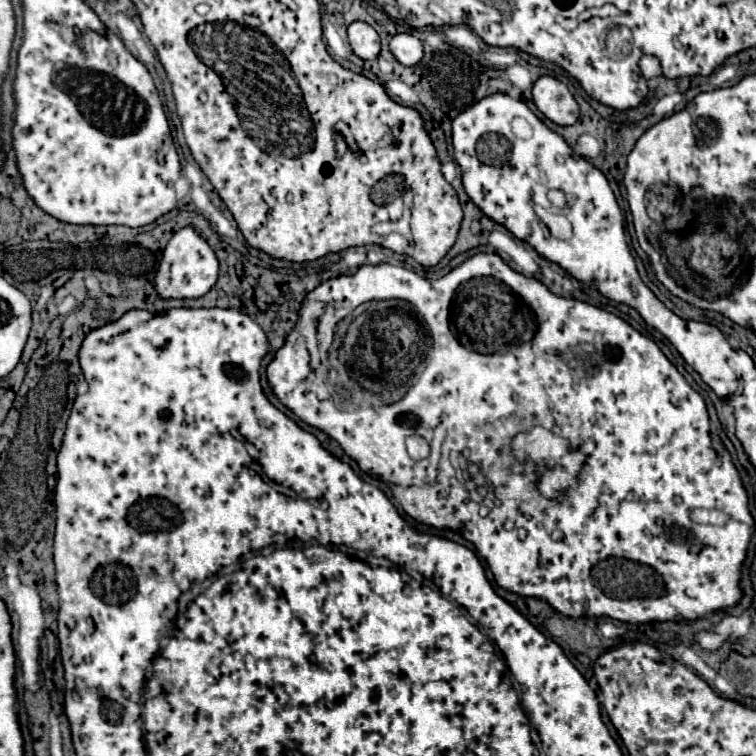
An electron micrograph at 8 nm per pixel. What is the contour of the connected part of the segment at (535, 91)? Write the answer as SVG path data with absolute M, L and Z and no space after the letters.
M540 77L532 87L532 99L538 111L542 111L546 119L556 125L574 125L578 119L578 103L568 87L554 77Z

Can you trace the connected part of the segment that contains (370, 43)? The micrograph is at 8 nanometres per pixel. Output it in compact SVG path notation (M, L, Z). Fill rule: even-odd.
M354 21L352 25L348 25L348 41L354 55L358 55L364 61L372 61L380 53L380 37L364 21Z

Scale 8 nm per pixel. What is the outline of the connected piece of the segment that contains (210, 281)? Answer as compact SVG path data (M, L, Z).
M184 227L172 235L154 275L154 291L162 299L198 299L206 295L218 279L218 259L210 245L192 229Z

